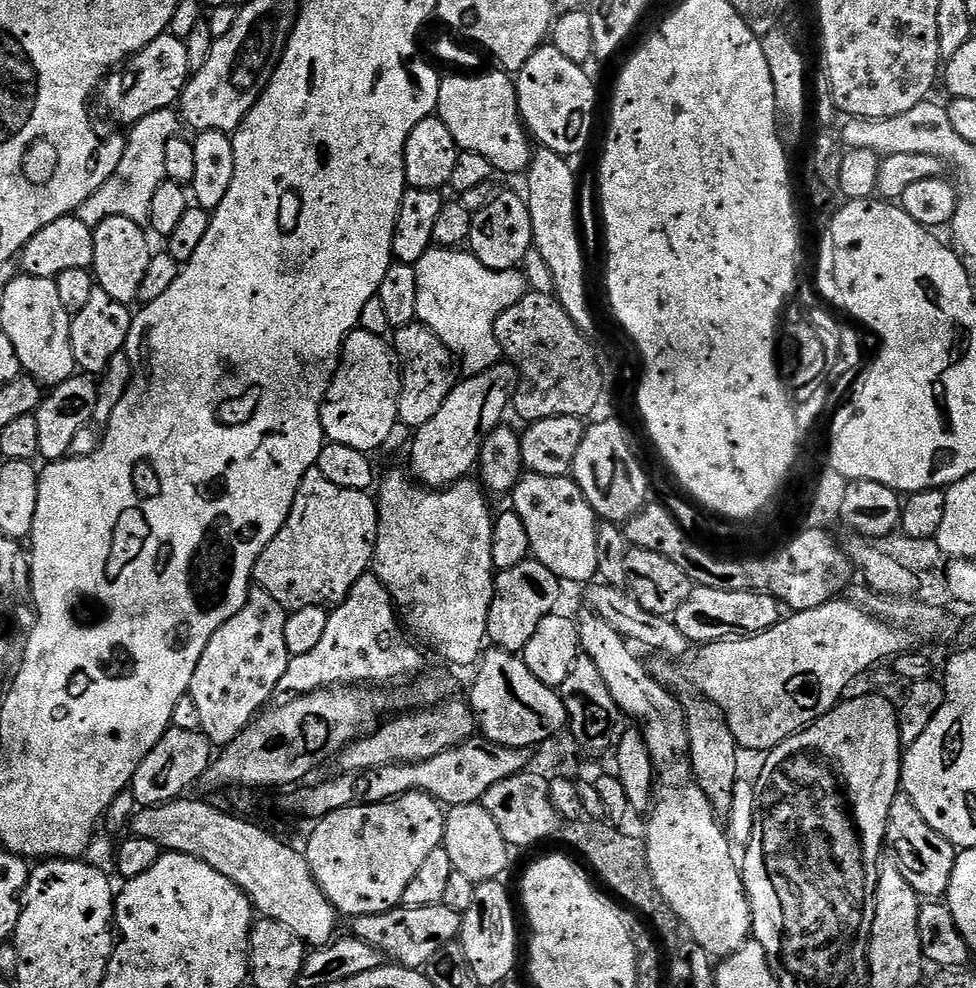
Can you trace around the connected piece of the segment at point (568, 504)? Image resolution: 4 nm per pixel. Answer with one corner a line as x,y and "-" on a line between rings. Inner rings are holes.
528,472
521,475
510,493
511,511
522,518
530,538
531,555
549,568
561,581
573,580
579,586
597,579
599,568
598,517
586,502
586,494
571,475
547,476

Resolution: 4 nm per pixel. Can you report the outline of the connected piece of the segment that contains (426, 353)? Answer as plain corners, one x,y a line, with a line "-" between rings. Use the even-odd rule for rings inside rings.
422,323
408,324
405,328
397,328
394,332
394,347
396,358
400,361
400,419
413,430
430,422
438,410
442,410
442,402
450,394
454,377
454,361
451,352
430,330

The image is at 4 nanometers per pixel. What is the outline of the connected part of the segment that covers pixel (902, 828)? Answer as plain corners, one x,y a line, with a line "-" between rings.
903,792
896,795
891,803
887,839
896,857
896,863
899,864
906,882
914,886
917,896
940,898
947,893
950,878
954,874
958,849
949,840
942,838
942,834
938,834
938,830
934,830
930,822
926,822
910,800
910,796

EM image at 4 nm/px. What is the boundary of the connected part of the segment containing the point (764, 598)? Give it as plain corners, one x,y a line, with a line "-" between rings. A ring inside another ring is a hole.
693,587
690,598
678,606
674,619
689,642
703,646
713,640
756,636
759,632
770,630
770,626
782,619
782,608
773,596
767,596
764,592
731,592

